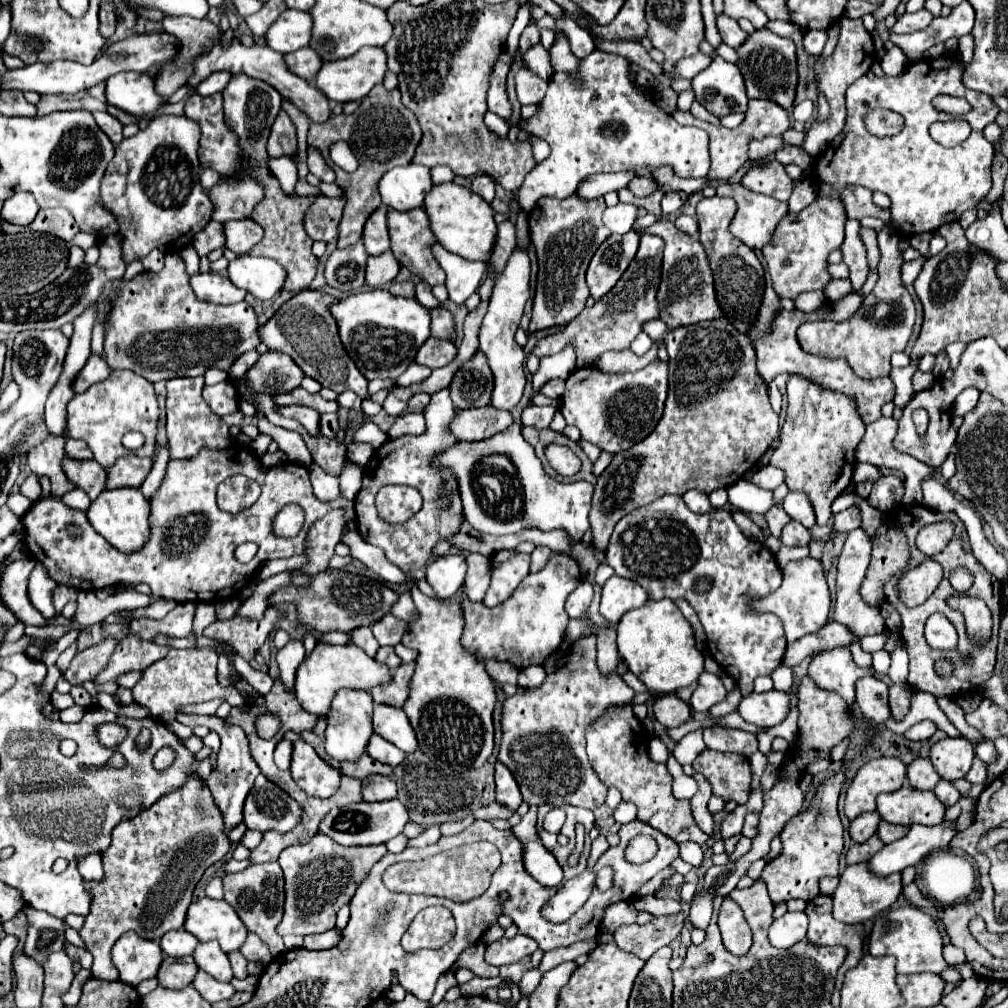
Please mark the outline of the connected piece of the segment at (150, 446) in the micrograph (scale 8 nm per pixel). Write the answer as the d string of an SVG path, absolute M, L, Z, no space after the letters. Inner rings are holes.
M113 371L109 379L91 385L85 393L75 395L67 405L67 429L65 439L83 439L91 451L93 459L105 469L115 463L115 459L131 453L121 445L121 437L127 431L141 431L145 435L145 445L135 453L139 457L151 457L155 449L155 433L159 421L159 405L155 399L153 383L135 375L133 371Z

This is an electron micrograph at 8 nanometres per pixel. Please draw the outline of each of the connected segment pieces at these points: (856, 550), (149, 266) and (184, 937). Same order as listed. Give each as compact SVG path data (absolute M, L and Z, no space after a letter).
M855 529L847 535L843 551L839 555L837 561L837 601L835 601L835 609L833 609L833 621L847 625L859 639L865 635L875 635L877 631L885 629L885 619L881 617L879 609L865 603L859 589L863 583L863 577L867 573L869 567L869 559L871 559L871 541L865 535L863 529Z
M153 249L143 261L143 267L145 271L159 271L163 267L163 253L159 249Z
M179 929L179 931L169 931L167 935L161 937L161 949L165 955L169 957L185 957L185 955L191 955L193 949L197 947L197 939L195 935L187 933L185 929Z

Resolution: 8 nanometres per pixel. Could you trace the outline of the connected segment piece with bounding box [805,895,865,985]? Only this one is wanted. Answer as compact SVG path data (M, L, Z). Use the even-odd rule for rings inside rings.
M819 895L817 899L811 899L807 903L807 909L805 909L809 917L807 939L821 947L827 947L827 945L847 947L847 957L843 961L843 967L839 967L837 979L835 979L835 985L841 985L845 971L855 967L863 957L865 931L863 931L863 925L847 925L837 921L831 913L831 907L833 907L833 899L827 895Z

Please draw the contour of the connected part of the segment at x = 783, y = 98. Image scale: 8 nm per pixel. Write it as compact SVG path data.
M769 29L753 31L737 49L737 67L745 79L749 99L769 99L789 109L795 99L797 87L797 61L795 61L795 43L783 39Z

